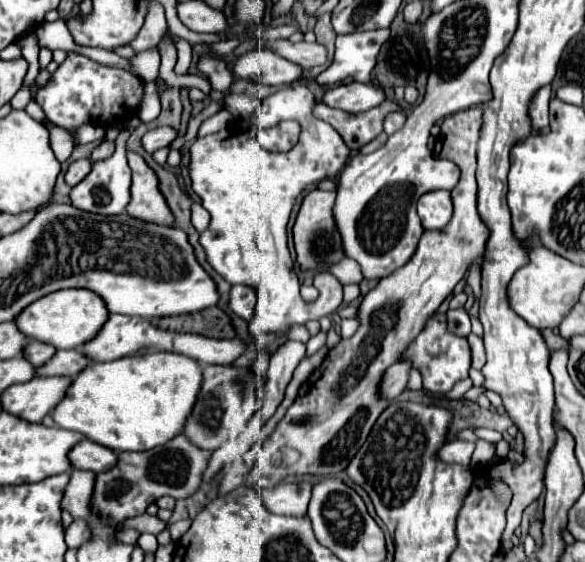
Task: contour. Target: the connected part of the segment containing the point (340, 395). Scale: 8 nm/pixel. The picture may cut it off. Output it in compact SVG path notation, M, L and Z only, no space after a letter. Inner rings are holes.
M481 106L447 116L441 124L433 154L453 160L461 168L461 180L451 190L453 218L437 232L423 232L411 262L395 270L391 276L363 296L359 308L359 330L329 350L325 364L301 384L299 396L287 408L271 436L259 446L257 468L271 482L279 484L285 476L321 476L335 478L355 458L355 452L367 440L375 420L387 408L387 400L379 396L379 380L383 370L399 362L411 340L425 328L431 314L453 292L455 284L465 276L469 264L485 252L489 230L477 214L475 184L475 144L481 128ZM287 450L299 452L299 458L285 458Z

